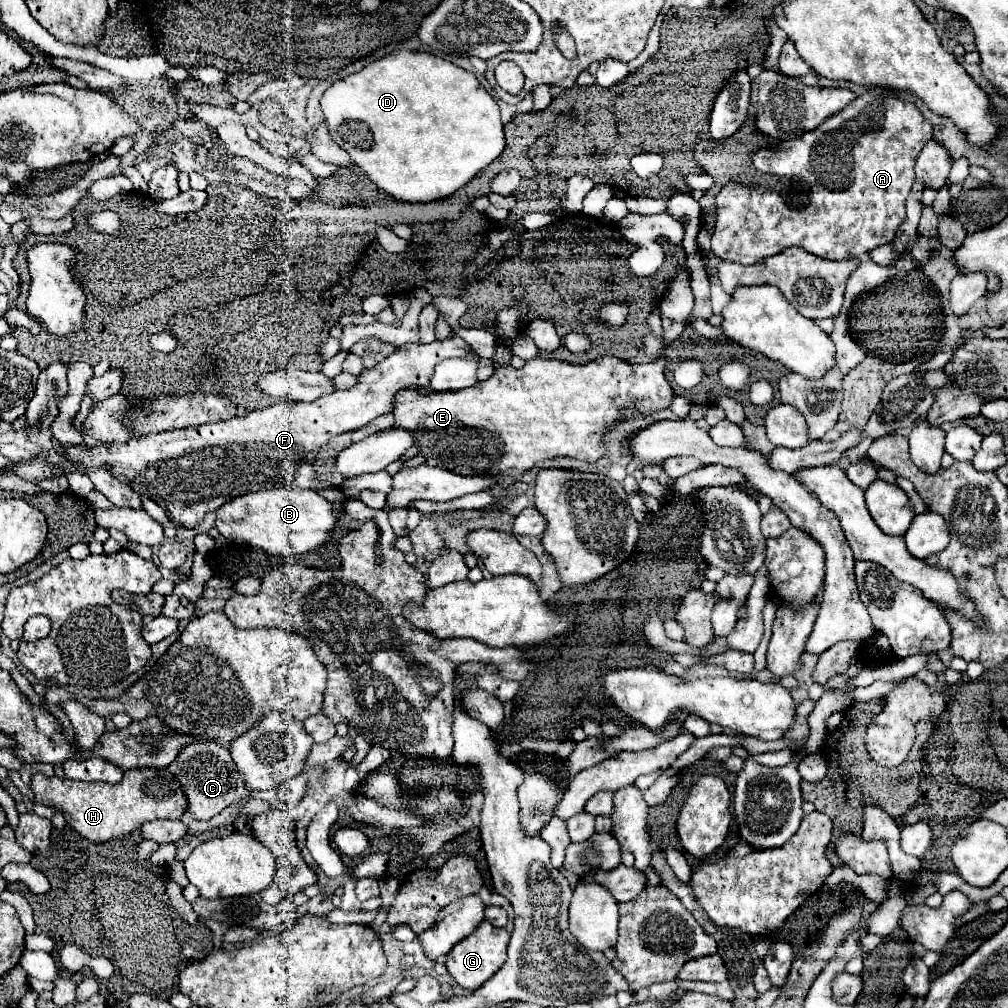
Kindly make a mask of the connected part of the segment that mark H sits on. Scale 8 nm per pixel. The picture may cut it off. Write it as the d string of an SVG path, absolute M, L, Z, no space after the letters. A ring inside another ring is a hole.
M126 770L122 782L80 782L58 776L34 774L30 780L34 800L38 804L46 804L56 812L62 812L66 822L76 830L82 838L92 842L114 840L134 832L144 822L160 820L160 818L180 818L186 810L186 798L176 784L176 778L168 774L168 770Z

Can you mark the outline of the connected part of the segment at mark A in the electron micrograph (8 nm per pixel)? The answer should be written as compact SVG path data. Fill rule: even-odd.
M866 92L852 100L846 108L826 118L818 128L786 142L778 142L772 148L762 148L754 154L754 168L784 180L784 190L780 188L764 188L764 186L742 186L736 182L728 182L720 194L716 196L716 222L712 234L712 252L722 260L732 260L740 264L756 264L768 256L774 256L790 246L798 246L816 254L818 258L842 260L858 258L860 266L856 274L852 274L846 282L844 304L840 314L834 318L836 326L830 338L836 344L836 364L834 368L818 382L808 382L798 374L786 374L778 380L780 402L796 406L806 422L812 440L820 440L830 428L834 428L840 402L842 402L842 378L848 370L852 370L864 358L864 348L854 340L850 332L850 308L864 292L874 292L884 282L890 282L898 272L908 272L918 266L918 261L909 255L892 267L880 266L870 258L870 250L880 244L888 244L894 240L898 226L906 218L906 198L914 184L914 162L926 142L932 138L932 124L922 118L914 104L900 102L892 96L882 96L880 92Z

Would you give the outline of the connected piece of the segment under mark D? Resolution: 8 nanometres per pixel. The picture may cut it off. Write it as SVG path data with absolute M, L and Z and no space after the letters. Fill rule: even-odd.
M396 50L360 72L338 80L324 92L322 112L332 140L342 150L346 148L352 162L362 168L380 190L412 204L452 196L506 148L500 110L494 96L472 72L430 52Z

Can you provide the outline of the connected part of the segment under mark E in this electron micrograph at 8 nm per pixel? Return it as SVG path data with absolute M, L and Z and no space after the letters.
M497 345L492 356L496 361L494 374L472 388L422 394L418 386L410 386L394 396L394 426L408 430L414 436L414 444L420 448L420 456L426 458L428 466L440 466L466 476L518 476L536 462L554 456L594 462L604 454L604 432L608 432L628 410L636 408L642 414L648 414L668 408L672 400L672 388L664 376L666 366L660 364L660 358L642 366L632 366L614 356L598 358L586 366L572 366L554 358L532 358L524 368L516 370L509 363L511 353L509 347Z

